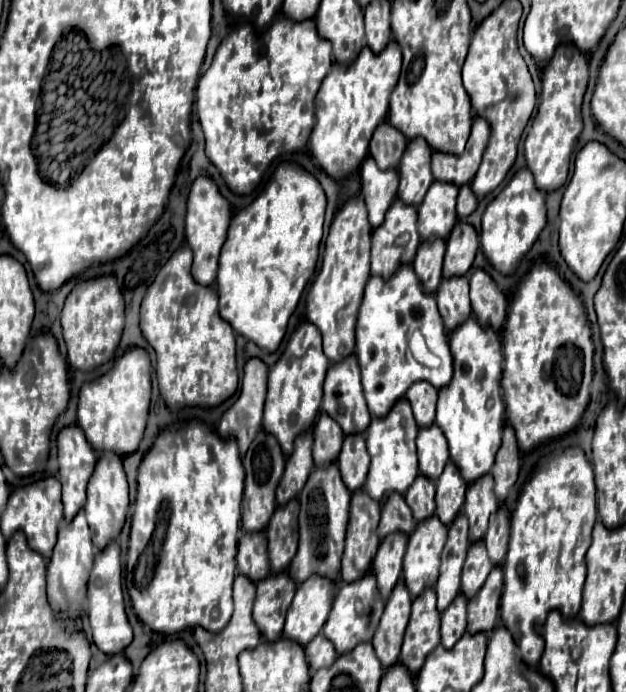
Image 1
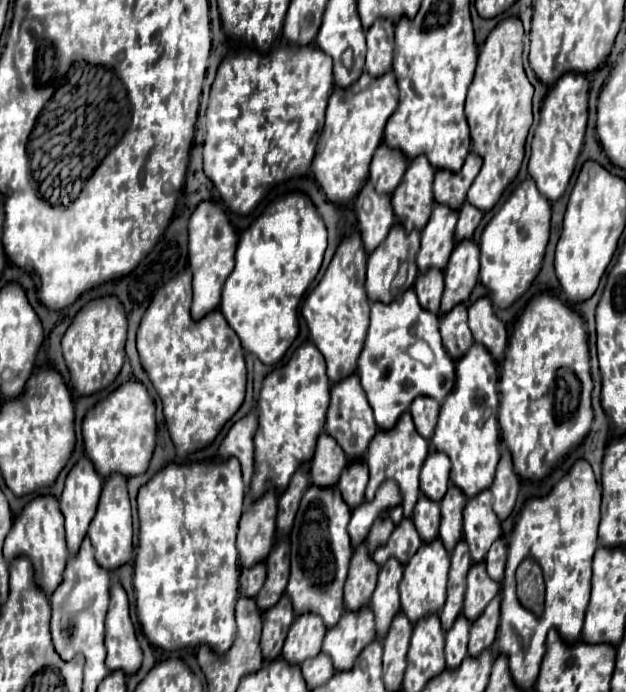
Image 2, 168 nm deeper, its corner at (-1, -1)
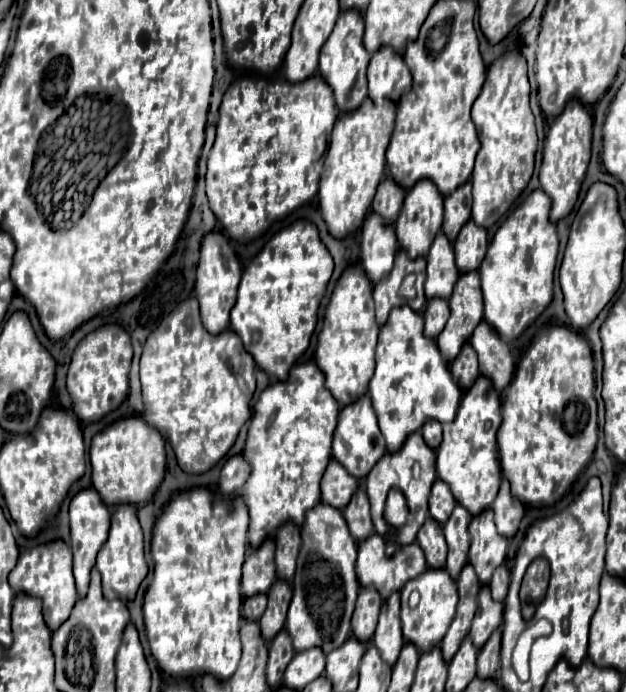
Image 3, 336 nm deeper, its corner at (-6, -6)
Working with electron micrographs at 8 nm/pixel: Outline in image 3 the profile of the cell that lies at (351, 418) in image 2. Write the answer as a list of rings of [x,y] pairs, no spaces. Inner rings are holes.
[[[363,396],[355,404],[345,406],[339,414],[339,424],[333,436],[333,460],[337,460],[357,480],[363,480],[371,472],[371,468],[381,460],[383,454],[385,454],[385,442],[377,426],[371,400],[369,396]]]

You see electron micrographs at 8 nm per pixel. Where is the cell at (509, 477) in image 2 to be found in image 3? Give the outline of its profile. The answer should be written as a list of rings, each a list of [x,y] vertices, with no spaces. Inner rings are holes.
[[[507,480],[501,482],[499,494],[497,494],[491,510],[495,512],[495,524],[497,524],[499,534],[503,534],[505,538],[513,538],[517,528],[519,528],[519,522],[521,522],[521,518],[525,514],[525,508],[523,508],[523,504],[519,500],[515,500],[511,496]]]

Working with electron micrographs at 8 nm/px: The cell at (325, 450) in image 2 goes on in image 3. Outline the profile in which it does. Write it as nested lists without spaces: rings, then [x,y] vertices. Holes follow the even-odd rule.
[[[331,460],[321,480],[321,502],[343,510],[351,502],[357,488],[359,482],[337,460]]]

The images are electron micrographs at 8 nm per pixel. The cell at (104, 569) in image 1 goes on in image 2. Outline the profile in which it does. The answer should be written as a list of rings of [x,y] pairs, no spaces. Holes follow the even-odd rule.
[[[118,579],[110,585],[110,609],[106,613],[106,667],[134,673],[140,669],[142,651],[134,635],[134,625],[128,615],[126,591]]]

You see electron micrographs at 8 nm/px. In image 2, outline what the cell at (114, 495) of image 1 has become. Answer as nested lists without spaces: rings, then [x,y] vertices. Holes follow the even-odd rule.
[[[110,477],[110,481],[104,481],[96,515],[88,527],[88,537],[92,541],[100,567],[110,571],[132,561],[132,509],[126,489],[126,477]]]

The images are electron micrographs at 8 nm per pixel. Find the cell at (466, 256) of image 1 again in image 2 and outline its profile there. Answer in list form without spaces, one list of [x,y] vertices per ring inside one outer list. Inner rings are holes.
[[[472,239],[462,241],[462,245],[454,247],[448,265],[444,269],[444,295],[440,313],[446,313],[454,305],[468,301],[478,281],[478,269],[480,269],[478,253],[480,249]]]

